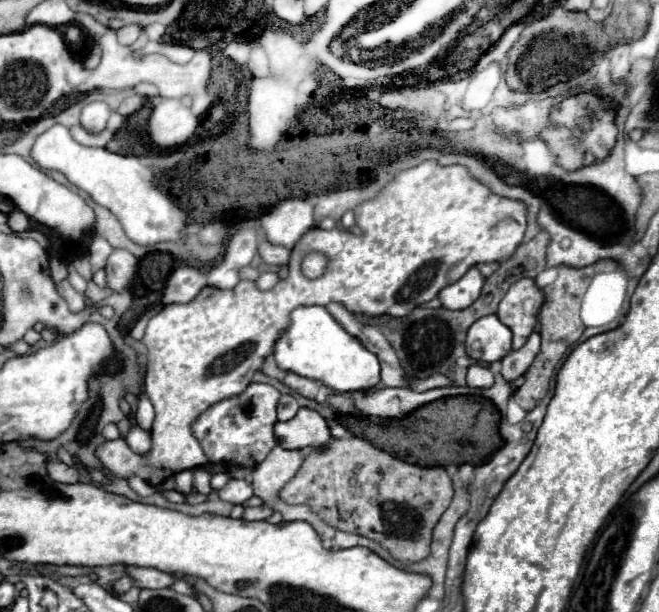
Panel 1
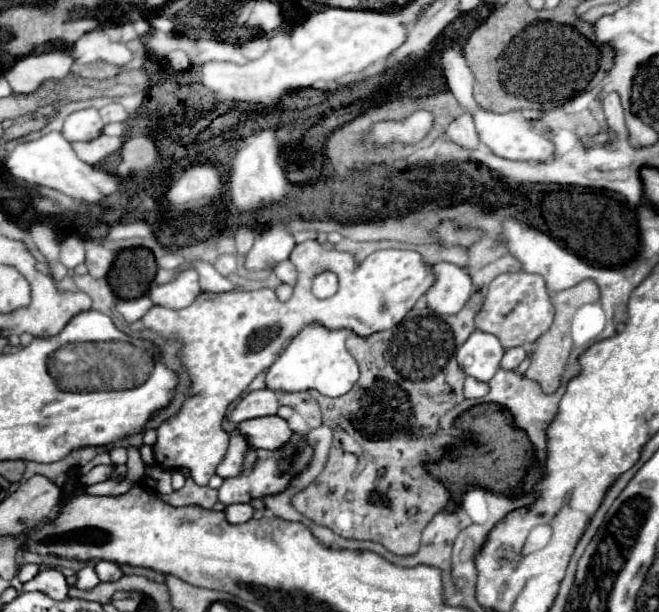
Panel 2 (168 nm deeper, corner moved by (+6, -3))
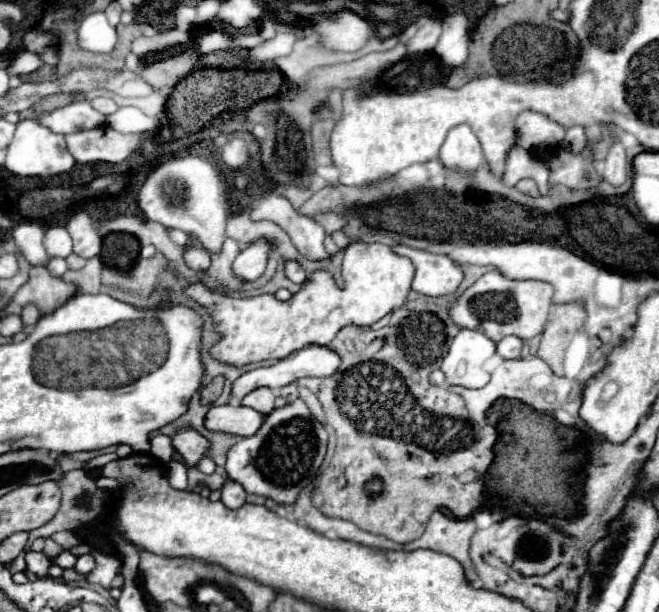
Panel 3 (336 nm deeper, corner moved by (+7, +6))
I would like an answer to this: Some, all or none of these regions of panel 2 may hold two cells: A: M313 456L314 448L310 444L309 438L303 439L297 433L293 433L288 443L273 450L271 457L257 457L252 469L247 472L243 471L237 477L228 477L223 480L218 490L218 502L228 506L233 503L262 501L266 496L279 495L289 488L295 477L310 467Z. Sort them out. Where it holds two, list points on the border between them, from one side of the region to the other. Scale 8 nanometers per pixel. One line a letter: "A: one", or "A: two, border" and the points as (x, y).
A: one

